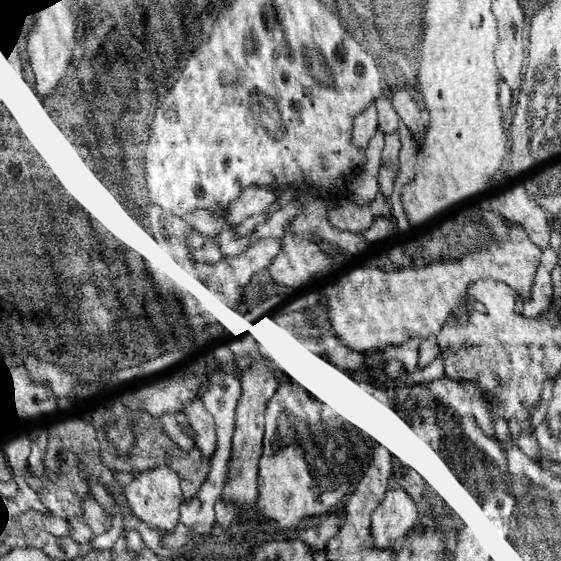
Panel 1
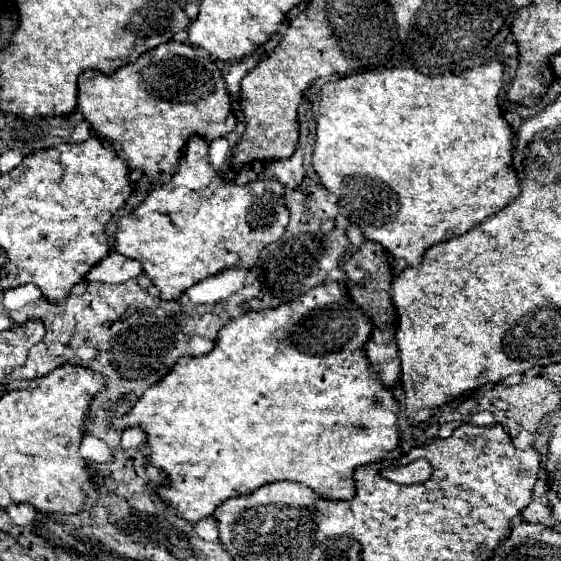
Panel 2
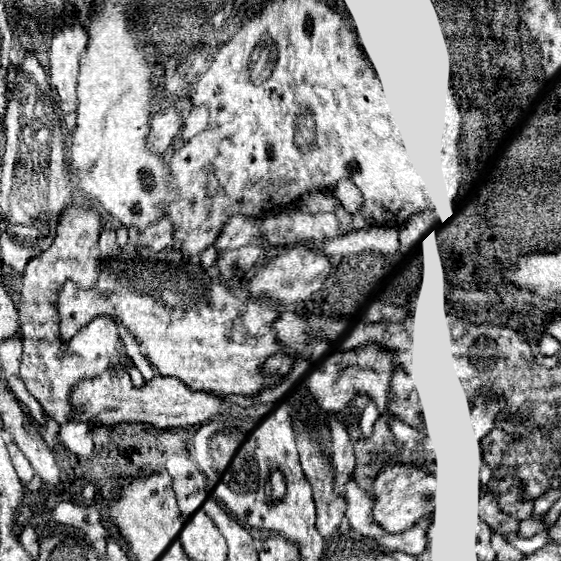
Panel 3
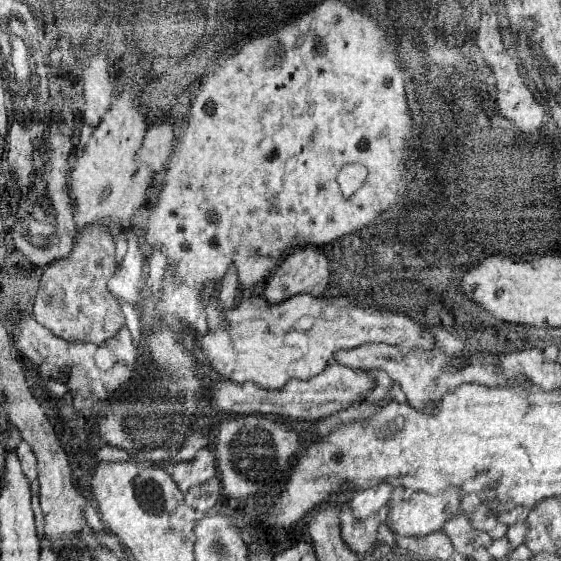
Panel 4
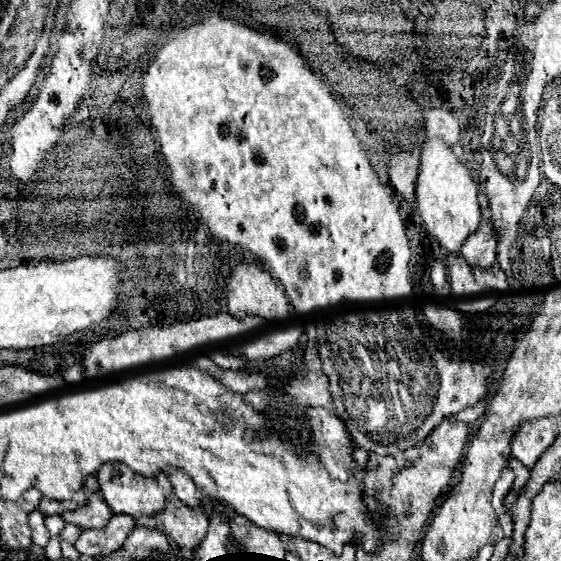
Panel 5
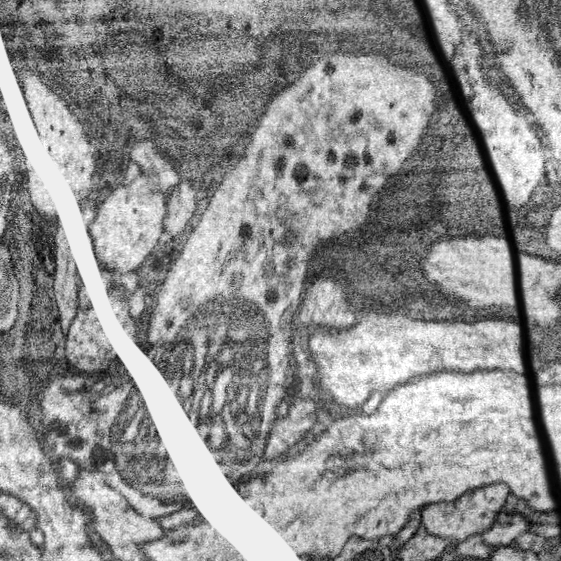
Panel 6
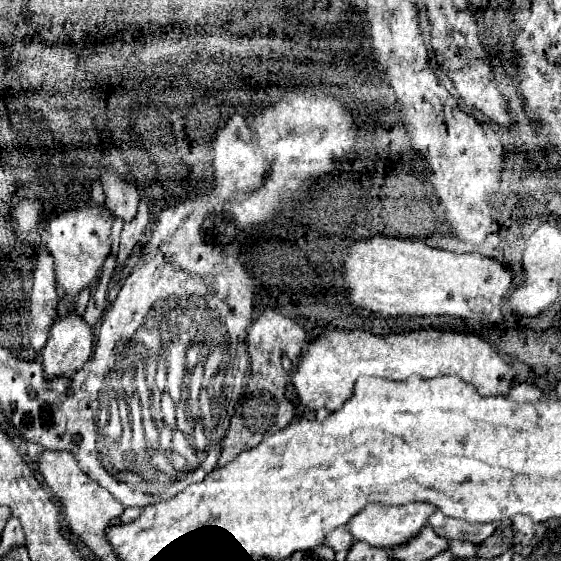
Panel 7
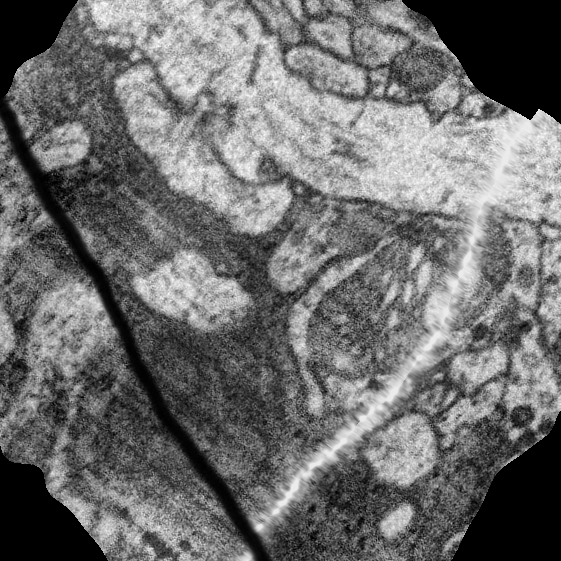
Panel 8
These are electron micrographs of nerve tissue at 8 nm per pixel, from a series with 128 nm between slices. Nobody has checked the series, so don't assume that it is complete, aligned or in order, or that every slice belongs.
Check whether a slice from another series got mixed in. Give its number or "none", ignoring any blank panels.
2

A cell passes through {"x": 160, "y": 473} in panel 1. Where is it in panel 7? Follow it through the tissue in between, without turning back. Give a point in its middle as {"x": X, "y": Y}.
{"x": 382, "y": 526}

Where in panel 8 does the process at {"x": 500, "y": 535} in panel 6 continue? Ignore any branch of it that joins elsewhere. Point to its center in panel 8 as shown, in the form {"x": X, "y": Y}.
{"x": 334, "y": 32}

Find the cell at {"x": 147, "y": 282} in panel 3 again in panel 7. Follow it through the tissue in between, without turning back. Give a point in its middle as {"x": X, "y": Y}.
{"x": 325, "y": 378}

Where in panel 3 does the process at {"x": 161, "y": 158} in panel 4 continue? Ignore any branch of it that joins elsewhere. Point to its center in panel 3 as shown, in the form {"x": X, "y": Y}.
{"x": 165, "y": 127}

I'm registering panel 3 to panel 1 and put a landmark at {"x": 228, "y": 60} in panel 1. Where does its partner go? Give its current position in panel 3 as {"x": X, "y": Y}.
{"x": 337, "y": 60}

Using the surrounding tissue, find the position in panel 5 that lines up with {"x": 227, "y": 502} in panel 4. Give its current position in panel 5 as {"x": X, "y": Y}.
{"x": 319, "y": 476}

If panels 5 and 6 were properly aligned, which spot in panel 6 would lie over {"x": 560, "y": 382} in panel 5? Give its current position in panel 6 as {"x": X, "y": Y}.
{"x": 0, "y": 441}

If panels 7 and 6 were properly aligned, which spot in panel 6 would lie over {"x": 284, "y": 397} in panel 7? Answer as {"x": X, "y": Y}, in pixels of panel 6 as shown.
{"x": 329, "y": 394}

